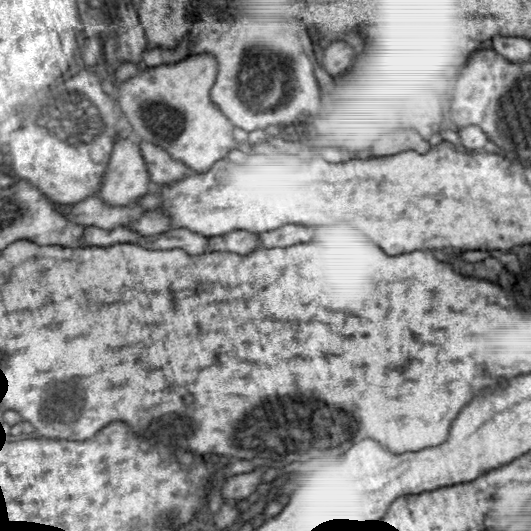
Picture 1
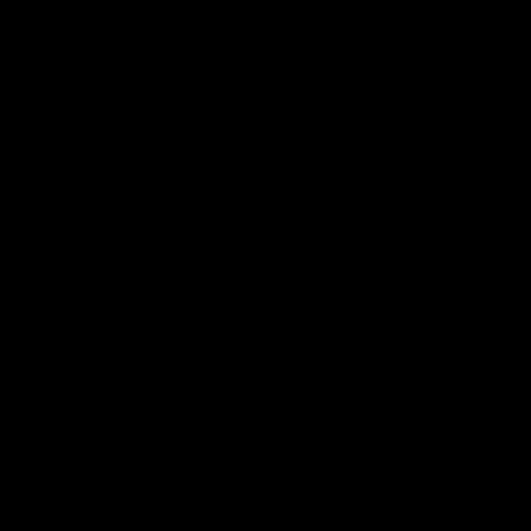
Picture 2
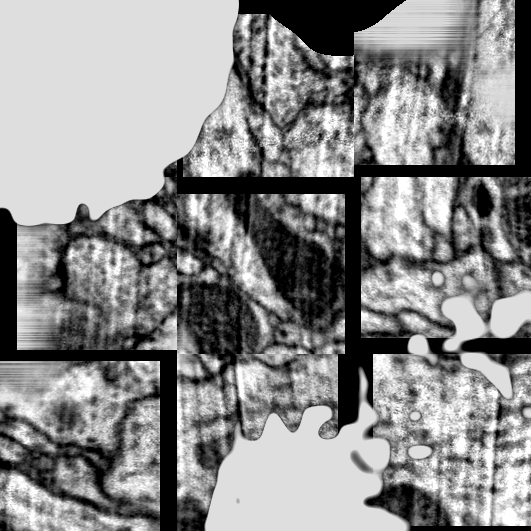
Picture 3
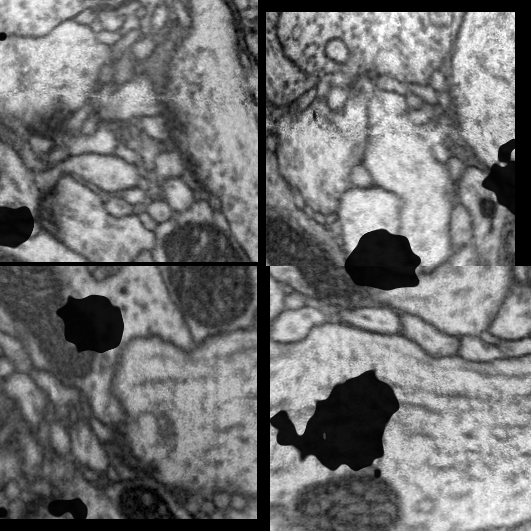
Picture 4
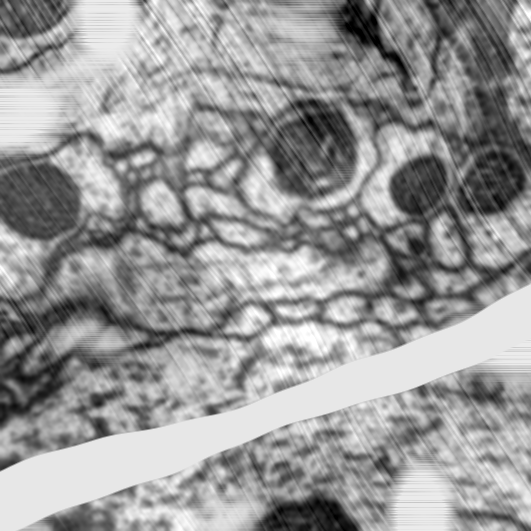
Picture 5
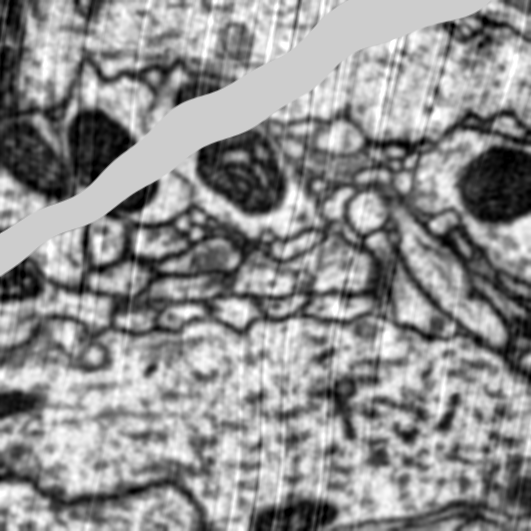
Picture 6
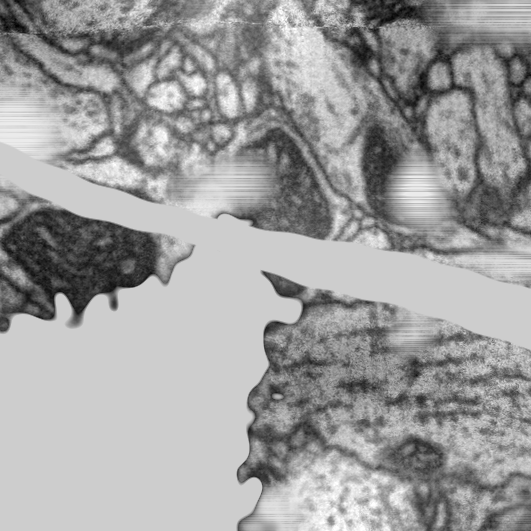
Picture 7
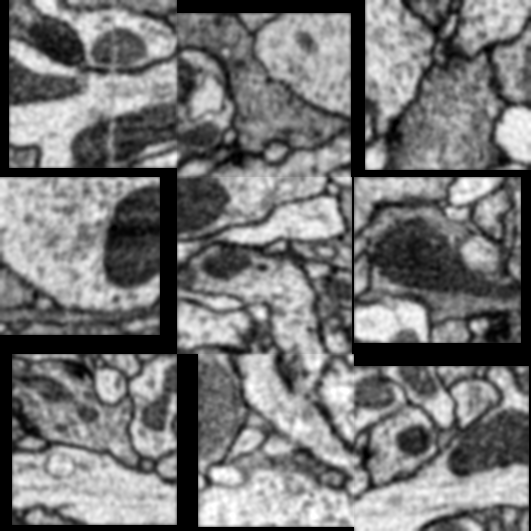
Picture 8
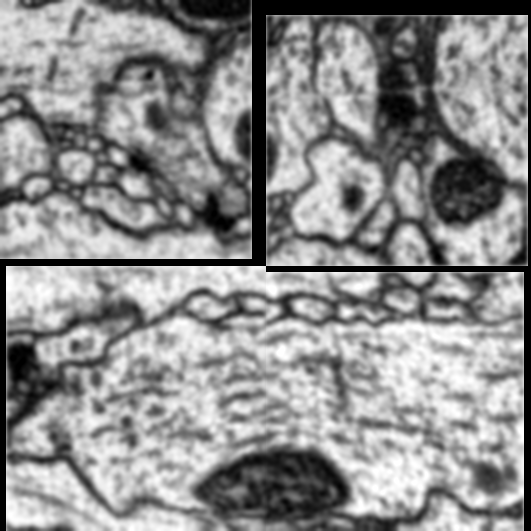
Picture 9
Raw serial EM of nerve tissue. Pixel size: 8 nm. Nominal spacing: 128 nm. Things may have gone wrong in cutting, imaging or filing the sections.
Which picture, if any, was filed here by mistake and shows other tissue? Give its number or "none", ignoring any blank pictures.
8

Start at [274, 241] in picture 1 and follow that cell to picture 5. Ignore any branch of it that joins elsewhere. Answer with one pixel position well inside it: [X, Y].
[306, 309]

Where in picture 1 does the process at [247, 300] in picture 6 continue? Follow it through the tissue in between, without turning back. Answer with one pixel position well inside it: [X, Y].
[240, 243]

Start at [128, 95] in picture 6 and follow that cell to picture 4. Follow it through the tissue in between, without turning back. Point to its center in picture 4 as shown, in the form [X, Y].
[367, 212]

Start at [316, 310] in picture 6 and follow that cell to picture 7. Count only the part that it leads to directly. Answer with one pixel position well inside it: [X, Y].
[371, 240]

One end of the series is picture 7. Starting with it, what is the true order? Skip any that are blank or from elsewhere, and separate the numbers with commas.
7, 4, 3, 9, 1, 5, 6

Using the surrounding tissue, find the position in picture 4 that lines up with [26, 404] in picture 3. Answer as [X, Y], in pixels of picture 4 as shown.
[35, 327]

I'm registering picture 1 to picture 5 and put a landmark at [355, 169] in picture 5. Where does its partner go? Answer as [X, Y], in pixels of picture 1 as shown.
[231, 97]

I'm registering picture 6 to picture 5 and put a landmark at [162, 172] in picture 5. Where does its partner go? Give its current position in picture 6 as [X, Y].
[375, 172]

